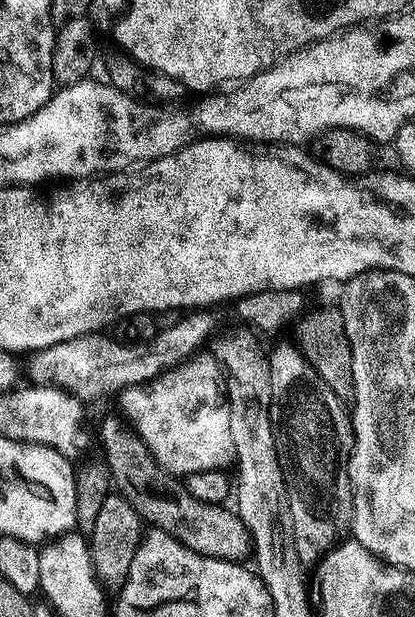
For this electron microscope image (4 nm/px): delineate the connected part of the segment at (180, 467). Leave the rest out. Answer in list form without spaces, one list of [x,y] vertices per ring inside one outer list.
[[[197,352],[140,386],[126,386],[119,391],[119,398],[123,421],[141,439],[145,451],[165,474],[187,476],[233,465],[235,446],[230,434],[225,383],[220,365],[211,353]]]

